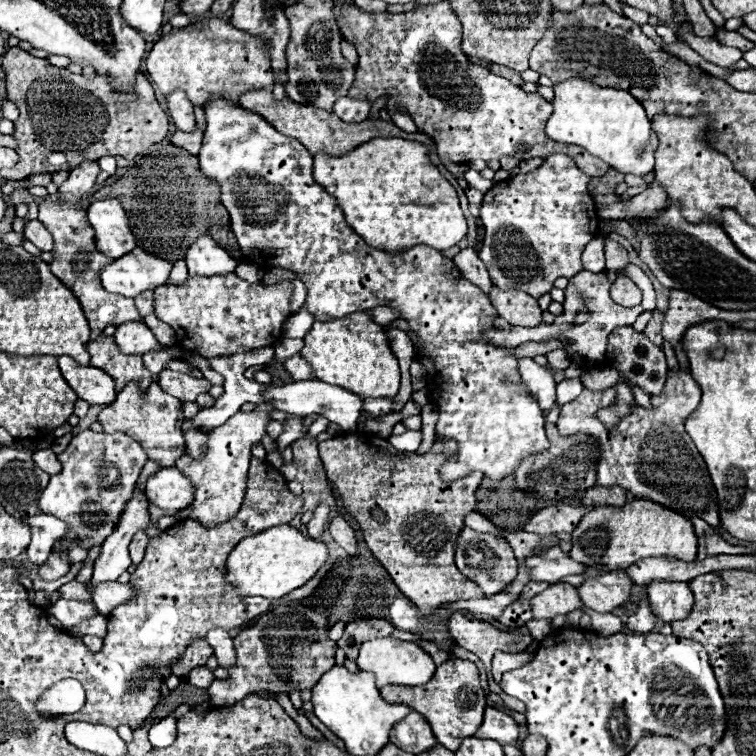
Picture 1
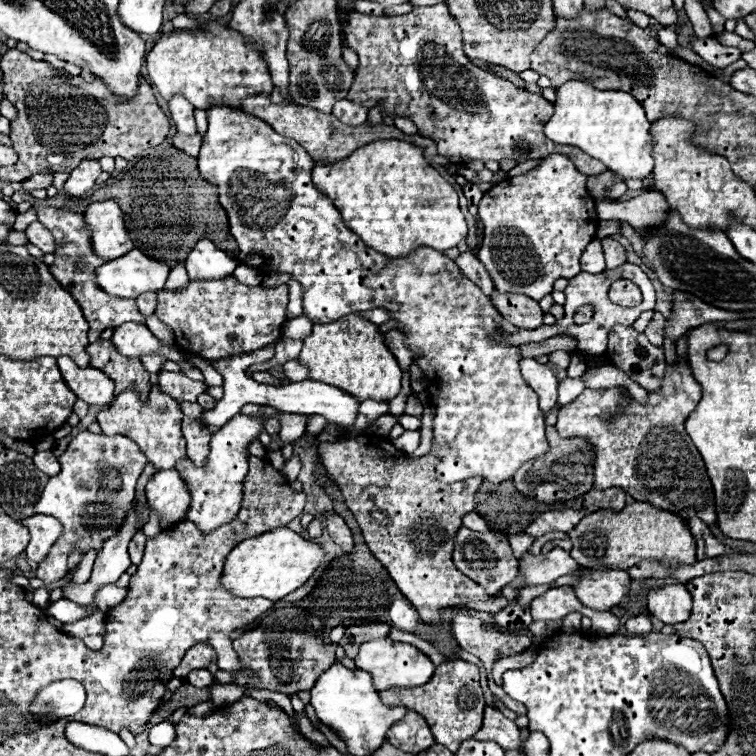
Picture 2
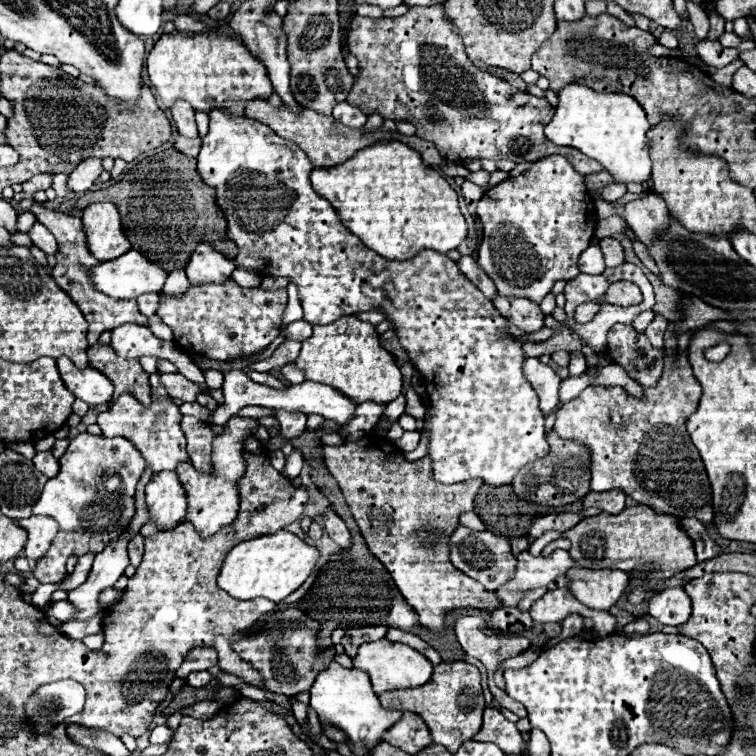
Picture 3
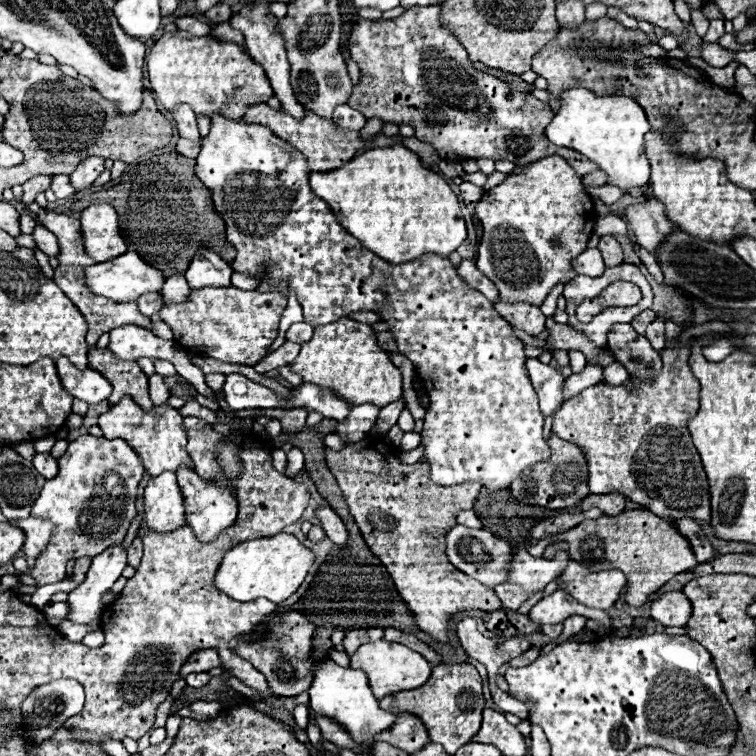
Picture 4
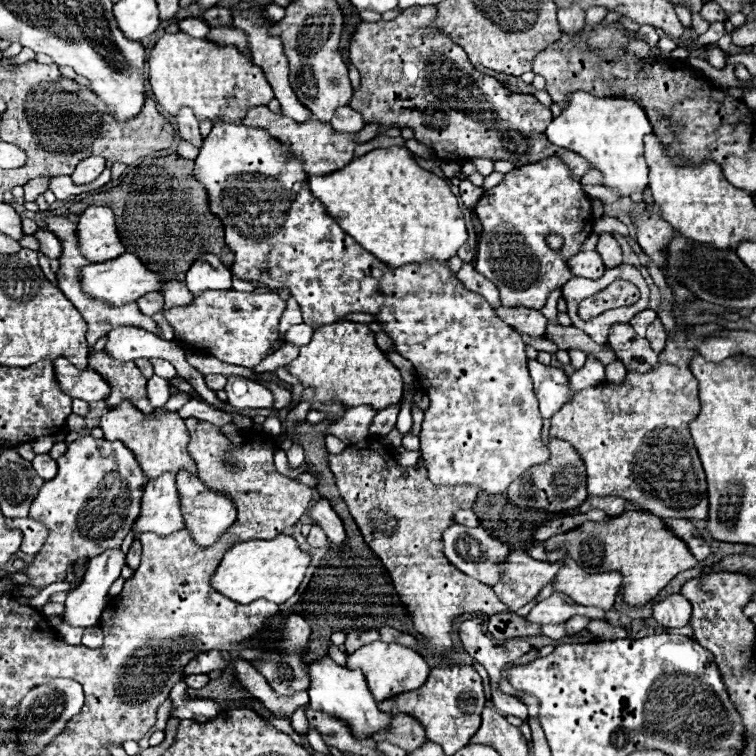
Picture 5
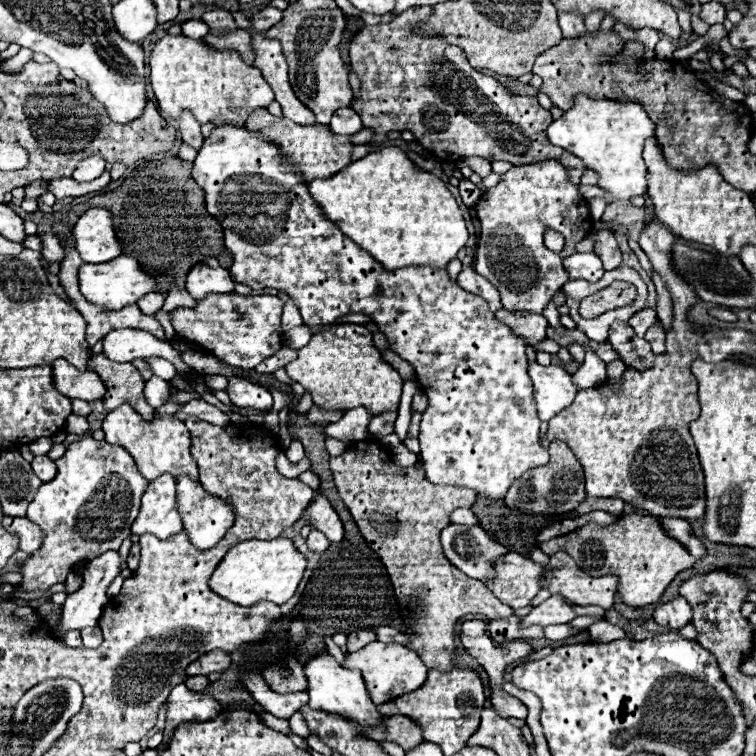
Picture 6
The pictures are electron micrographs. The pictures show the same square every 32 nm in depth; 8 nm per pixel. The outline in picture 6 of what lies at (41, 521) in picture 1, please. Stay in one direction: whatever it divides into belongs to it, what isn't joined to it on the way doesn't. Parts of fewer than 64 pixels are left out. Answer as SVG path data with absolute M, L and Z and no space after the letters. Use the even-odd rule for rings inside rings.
M4 516L4 528L8 532L14 532L20 536L20 550L26 554L34 554L42 542L44 542L44 534L42 528L38 524L34 524L28 518L10 518Z

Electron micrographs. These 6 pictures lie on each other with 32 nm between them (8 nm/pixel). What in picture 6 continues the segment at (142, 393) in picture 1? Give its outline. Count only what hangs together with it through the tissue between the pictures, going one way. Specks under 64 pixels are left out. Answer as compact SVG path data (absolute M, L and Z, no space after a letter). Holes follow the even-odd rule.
M122 404L104 416L102 430L106 434L106 442L120 444L122 448L126 448L134 456L134 460L146 480L154 480L162 474L172 474L172 476L186 474L192 480L198 480L196 462L188 450L190 448L190 434L186 430L184 422L178 420L174 414L146 422L130 404Z

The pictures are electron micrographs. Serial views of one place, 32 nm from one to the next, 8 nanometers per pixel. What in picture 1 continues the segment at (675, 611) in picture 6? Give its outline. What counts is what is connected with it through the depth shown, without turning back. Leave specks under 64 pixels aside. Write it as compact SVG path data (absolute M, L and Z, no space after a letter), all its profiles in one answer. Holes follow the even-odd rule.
M654 580L648 584L648 600L654 612L664 622L682 620L690 614L694 604L694 594L688 582L662 582Z

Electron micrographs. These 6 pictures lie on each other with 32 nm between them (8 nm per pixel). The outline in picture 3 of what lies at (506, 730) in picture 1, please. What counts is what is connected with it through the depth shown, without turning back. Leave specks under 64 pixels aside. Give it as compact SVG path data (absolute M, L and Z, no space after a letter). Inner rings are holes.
M486 708L484 710L484 724L482 724L480 732L474 736L474 740L478 740L478 742L494 742L506 754L512 754L512 752L524 754L524 750L526 750L524 740L520 736L516 724L506 720L494 708Z

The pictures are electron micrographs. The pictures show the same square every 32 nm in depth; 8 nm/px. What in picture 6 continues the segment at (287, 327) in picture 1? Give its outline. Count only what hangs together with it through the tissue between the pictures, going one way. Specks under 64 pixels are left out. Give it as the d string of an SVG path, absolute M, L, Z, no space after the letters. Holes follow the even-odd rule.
M300 324L300 326L290 328L290 330L284 334L284 344L292 346L292 348L302 348L302 346L306 346L306 344L310 342L310 338L312 338L310 328L308 328L306 324Z

